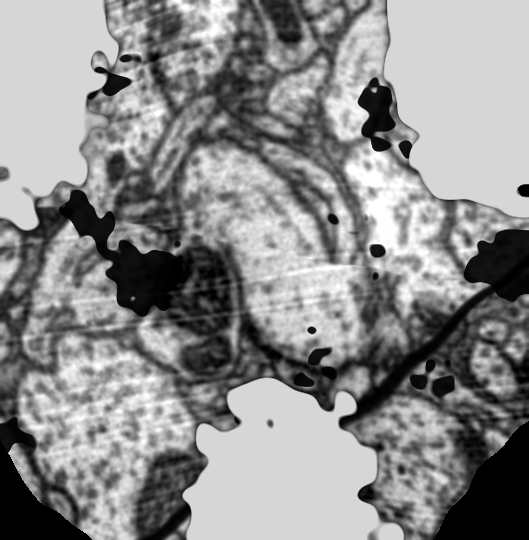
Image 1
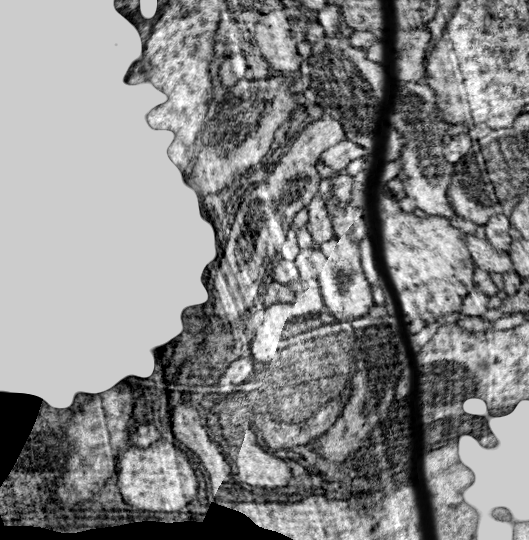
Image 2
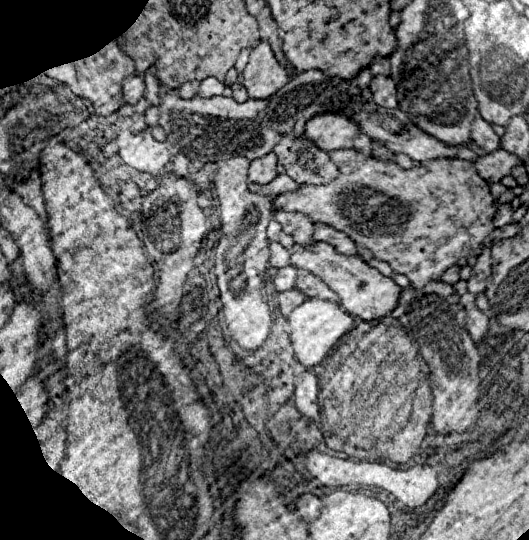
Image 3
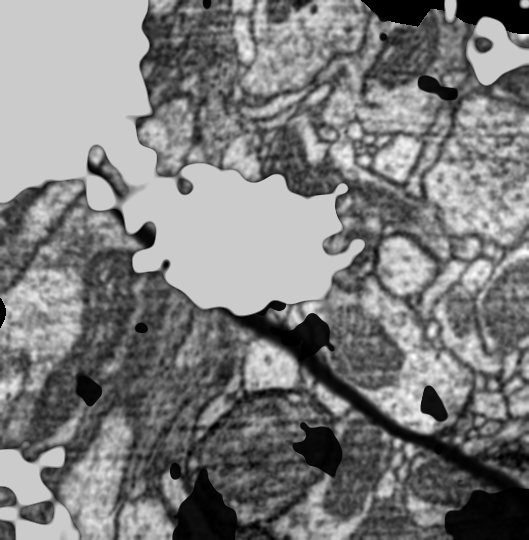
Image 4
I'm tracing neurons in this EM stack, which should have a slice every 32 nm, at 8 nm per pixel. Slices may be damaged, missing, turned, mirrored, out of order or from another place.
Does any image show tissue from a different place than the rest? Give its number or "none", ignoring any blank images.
1

